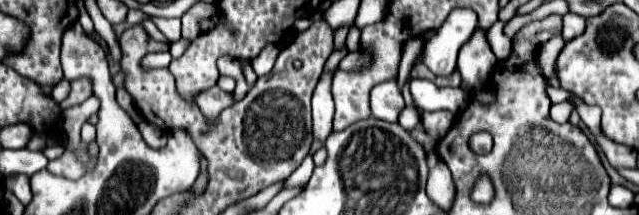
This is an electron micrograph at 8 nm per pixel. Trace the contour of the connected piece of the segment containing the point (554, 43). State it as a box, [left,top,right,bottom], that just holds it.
[539,35,565,87]

